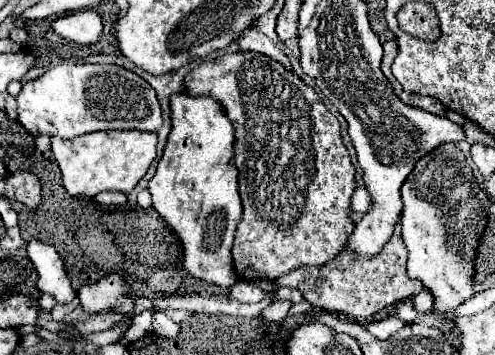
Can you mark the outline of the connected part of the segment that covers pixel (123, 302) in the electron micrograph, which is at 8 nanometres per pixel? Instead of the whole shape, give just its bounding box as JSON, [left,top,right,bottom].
[78,273,136,317]

